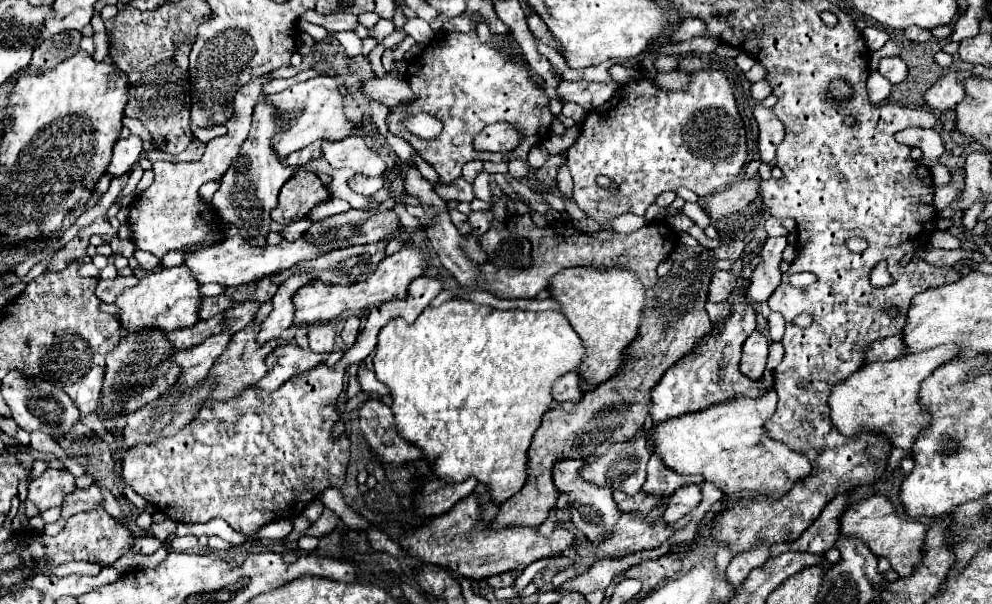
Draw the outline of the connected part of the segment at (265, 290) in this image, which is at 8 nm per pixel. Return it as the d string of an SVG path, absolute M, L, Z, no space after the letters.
M266 276L257 283L256 289L249 300L258 301L260 304L263 304L272 299L277 289L278 286L271 282L271 277Z

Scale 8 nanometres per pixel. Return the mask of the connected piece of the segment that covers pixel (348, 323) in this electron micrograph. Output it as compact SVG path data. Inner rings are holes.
M356 315L348 317L344 321L344 329L340 333L340 337L342 337L342 341L344 341L346 347L352 347L354 345L354 341L358 337L358 331L360 331L360 317L356 317Z

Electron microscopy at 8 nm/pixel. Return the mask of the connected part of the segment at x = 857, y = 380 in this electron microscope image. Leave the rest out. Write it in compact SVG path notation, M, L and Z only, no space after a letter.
M938 345L934 349L928 349L928 351L920 351L920 353L908 353L908 355L902 355L898 359L892 359L892 361L874 361L874 363L864 363L854 375L850 375L850 379L846 379L844 383L832 387L832 393L830 393L830 399L828 399L828 405L832 409L832 421L834 425L838 427L838 431L844 431L844 435L856 435L860 429L868 429L868 431L878 431L878 433L884 433L892 445L896 447L902 447L902 449L910 449L916 441L916 437L920 435L920 431L928 429L930 427L930 411L924 411L922 405L920 405L920 383L940 365L956 359L958 355L962 353L960 347L956 345Z

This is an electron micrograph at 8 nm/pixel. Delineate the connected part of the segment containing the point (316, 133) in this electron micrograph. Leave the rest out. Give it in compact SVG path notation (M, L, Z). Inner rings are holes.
M318 75L312 77L304 83L296 83L294 87L272 95L270 99L274 99L274 103L278 103L278 107L286 107L286 111L298 111L298 119L292 123L290 131L276 135L274 139L274 149L278 149L278 155L286 157L306 145L310 145L316 139L344 139L348 135L354 133L354 129L358 129L354 123L350 123L350 119L346 117L344 111L344 97L336 85L336 77L332 75Z

